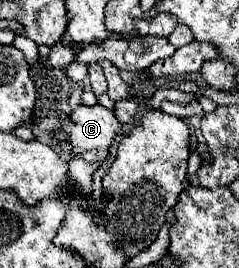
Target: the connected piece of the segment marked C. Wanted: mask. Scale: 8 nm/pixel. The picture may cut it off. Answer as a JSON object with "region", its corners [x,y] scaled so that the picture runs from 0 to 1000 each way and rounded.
{"region":[[[431,392],[322,399],[264,481],[305,563],[356,601],[431,601],[481,519],[515,504],[515,466]]]}

